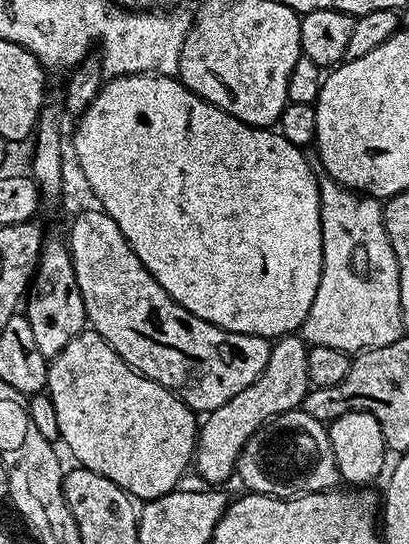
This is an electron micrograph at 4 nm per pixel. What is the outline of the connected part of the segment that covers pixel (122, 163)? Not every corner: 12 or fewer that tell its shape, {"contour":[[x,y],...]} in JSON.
{"contour":[[174,76],[75,128],[98,207],[189,314],[298,333],[304,149]]}

